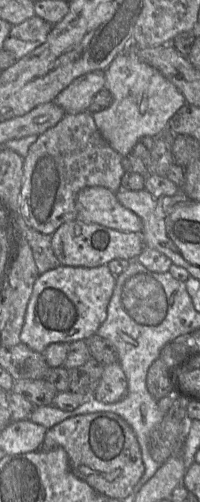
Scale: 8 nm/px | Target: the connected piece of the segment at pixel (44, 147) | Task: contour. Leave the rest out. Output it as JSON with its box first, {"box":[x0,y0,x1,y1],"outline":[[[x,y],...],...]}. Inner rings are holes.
{"box":[19,111,124,235],"outline":[[[89,111],[65,114],[55,126],[37,137],[24,158],[19,210],[22,226],[31,227],[45,235],[53,235],[63,223],[78,218],[76,198],[82,189],[101,186],[116,193],[121,189],[121,180],[124,173],[123,156],[115,151],[104,139],[92,114]]]}

